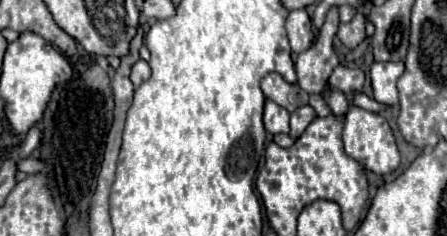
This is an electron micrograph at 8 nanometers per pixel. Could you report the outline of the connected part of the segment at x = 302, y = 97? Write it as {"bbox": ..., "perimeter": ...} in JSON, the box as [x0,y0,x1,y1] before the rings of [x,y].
{"bbox":[262,72,308,112],"perimeter":[[[272,72],[272,74],[268,74],[268,76],[262,78],[262,92],[266,94],[266,98],[270,98],[276,104],[280,104],[288,112],[294,112],[298,106],[308,104],[308,94],[302,92],[298,88],[298,84],[286,82],[276,72]]]}

